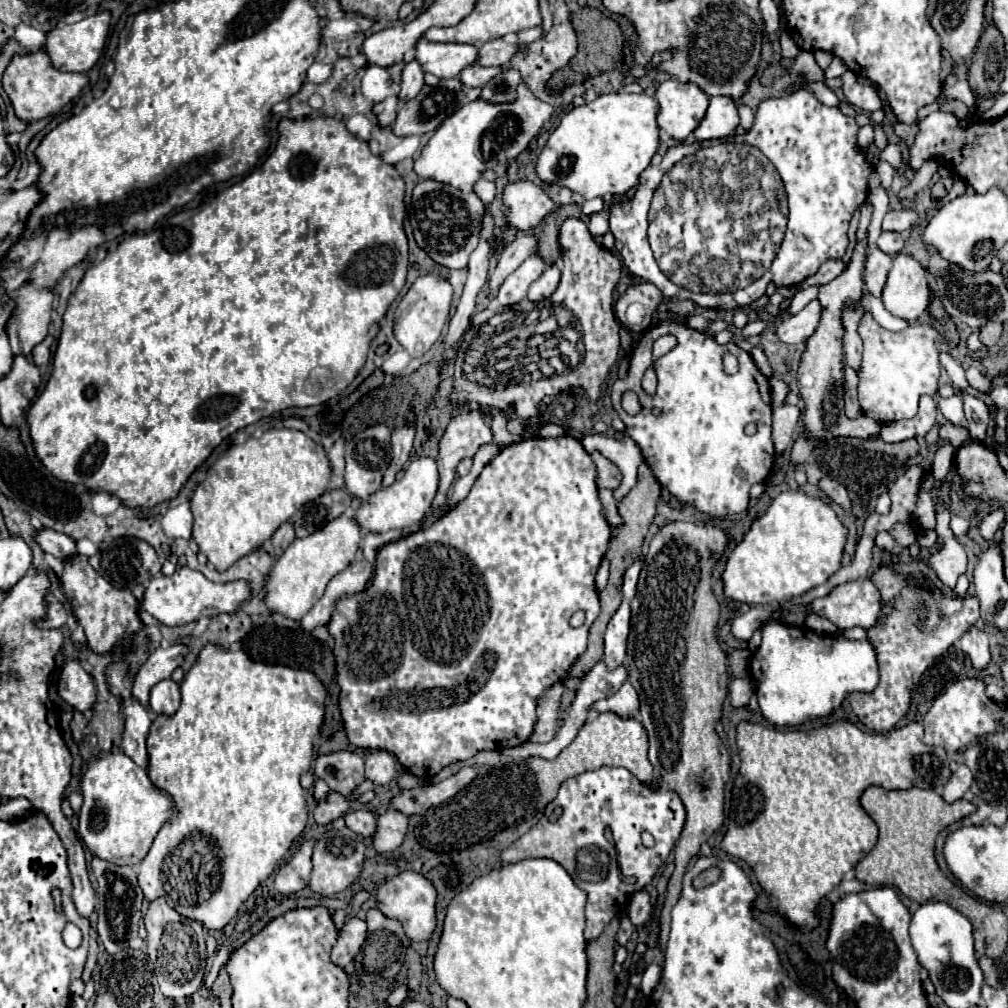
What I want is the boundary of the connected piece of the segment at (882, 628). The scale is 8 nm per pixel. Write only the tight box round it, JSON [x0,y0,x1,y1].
[849,566,979,732]

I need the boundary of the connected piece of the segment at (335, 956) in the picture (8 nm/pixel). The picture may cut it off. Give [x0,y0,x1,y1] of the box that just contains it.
[331,916,367,968]

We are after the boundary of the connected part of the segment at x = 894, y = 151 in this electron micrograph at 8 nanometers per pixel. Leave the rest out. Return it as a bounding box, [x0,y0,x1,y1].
[881,144,907,174]

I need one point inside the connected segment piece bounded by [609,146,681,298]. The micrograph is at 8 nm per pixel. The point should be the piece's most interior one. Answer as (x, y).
(627, 220)

